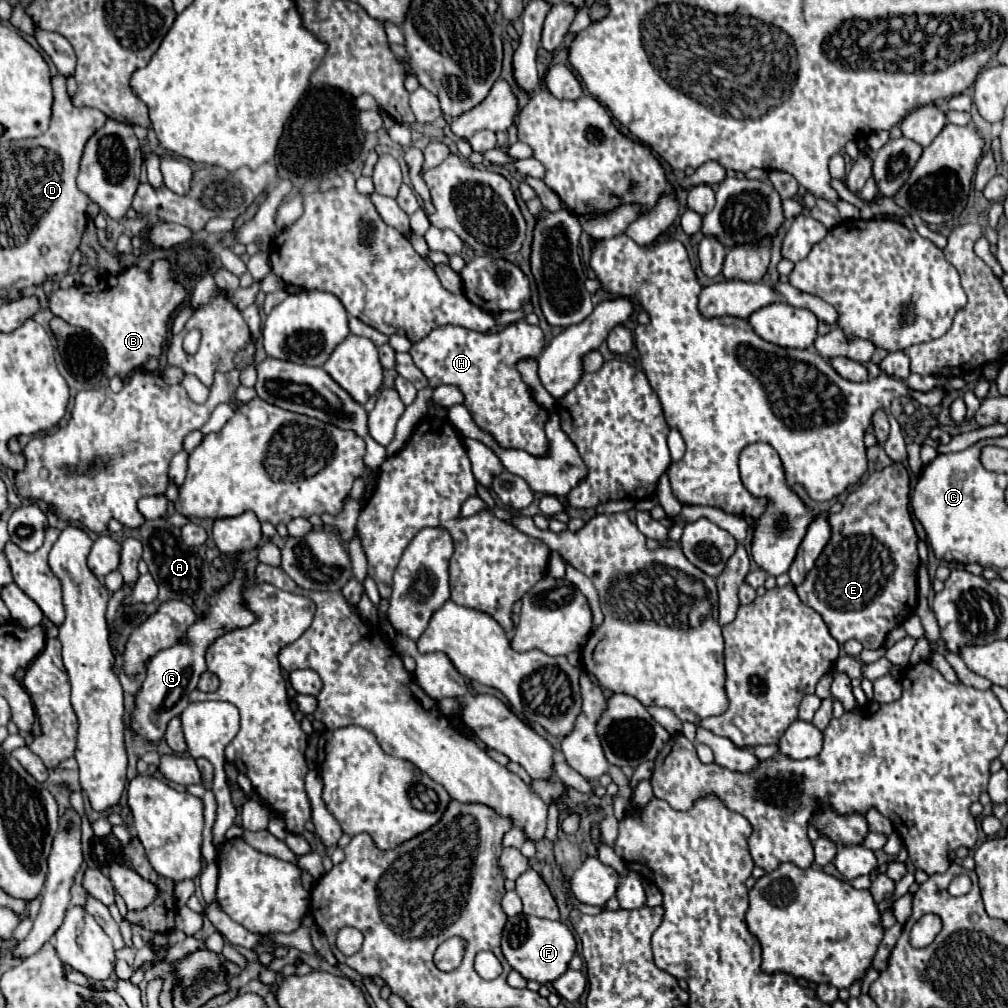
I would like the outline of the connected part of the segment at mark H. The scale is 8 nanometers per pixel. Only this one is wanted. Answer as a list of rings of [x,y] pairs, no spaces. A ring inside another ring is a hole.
[[[521,319],[493,333],[443,325],[433,329],[425,339],[413,343],[409,355],[427,377],[429,387],[459,387],[465,397],[463,405],[471,413],[475,425],[493,435],[499,447],[521,449],[533,457],[545,457],[549,453],[549,439],[545,437],[547,411],[537,405],[529,385],[521,381],[515,367],[521,357],[539,357],[543,347],[543,331],[537,325],[529,325],[525,319]]]

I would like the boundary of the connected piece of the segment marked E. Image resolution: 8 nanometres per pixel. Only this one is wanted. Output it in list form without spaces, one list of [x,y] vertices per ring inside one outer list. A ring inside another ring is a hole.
[[[893,463],[871,473],[867,481],[849,493],[839,513],[827,515],[827,523],[831,527],[831,539],[795,591],[805,605],[823,617],[831,637],[839,645],[857,639],[865,649],[879,649],[885,645],[889,631],[907,621],[917,607],[917,569],[921,561],[917,555],[917,533],[909,515],[909,471]]]

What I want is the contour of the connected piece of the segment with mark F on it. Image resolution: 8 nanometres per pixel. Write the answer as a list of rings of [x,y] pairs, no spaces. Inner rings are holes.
[[[525,913],[507,919],[507,925],[503,929],[503,939],[501,939],[501,949],[511,969],[521,973],[521,977],[525,977],[527,981],[531,979],[541,985],[555,981],[567,971],[575,947],[577,947],[575,937],[567,929],[567,925],[563,925],[561,921],[549,921]]]

